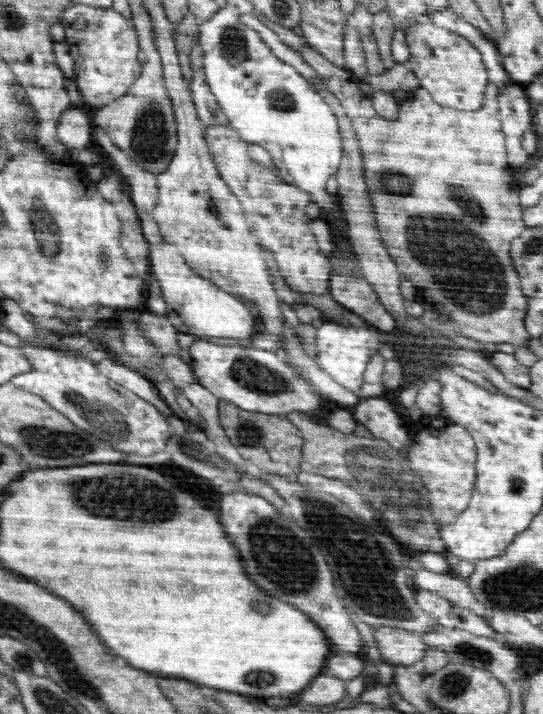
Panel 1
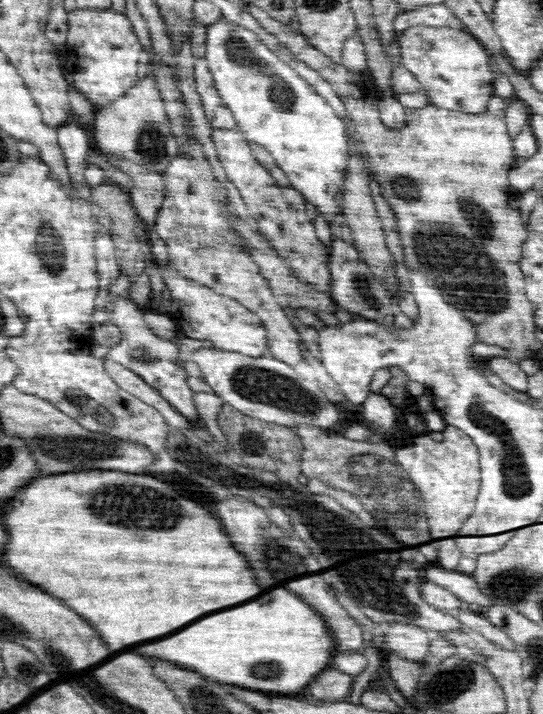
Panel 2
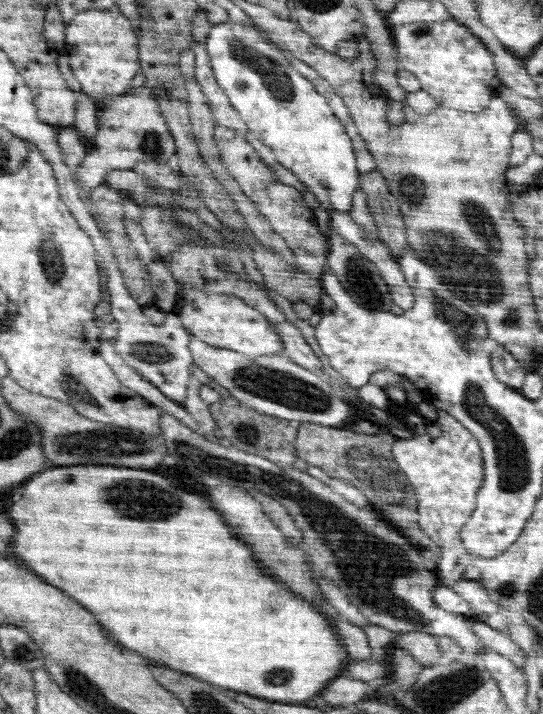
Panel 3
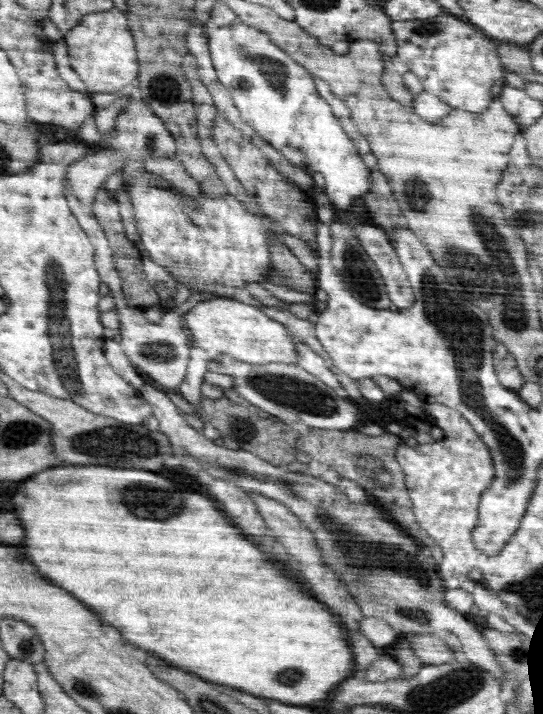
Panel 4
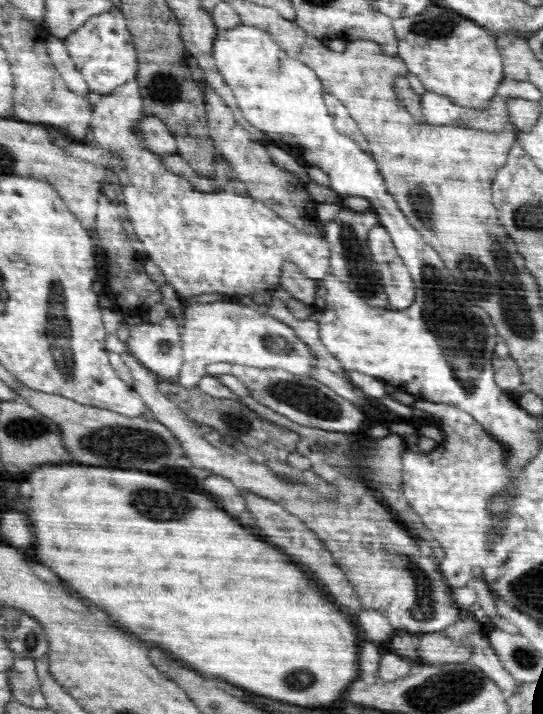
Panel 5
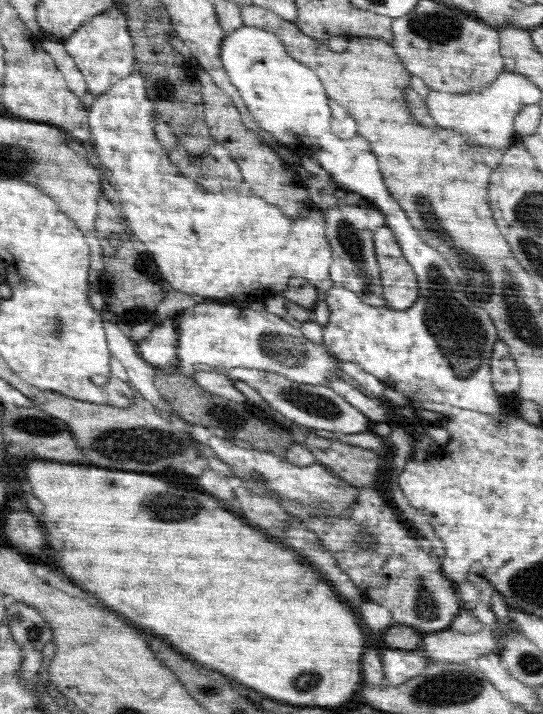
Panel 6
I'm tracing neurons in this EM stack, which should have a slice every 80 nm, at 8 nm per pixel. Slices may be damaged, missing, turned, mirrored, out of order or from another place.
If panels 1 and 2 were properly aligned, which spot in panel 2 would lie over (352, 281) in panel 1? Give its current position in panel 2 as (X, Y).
(354, 286)

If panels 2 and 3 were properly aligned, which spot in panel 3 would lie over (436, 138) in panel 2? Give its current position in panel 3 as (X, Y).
(435, 136)

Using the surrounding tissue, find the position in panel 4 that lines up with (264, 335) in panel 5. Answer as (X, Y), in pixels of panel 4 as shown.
(264, 335)

